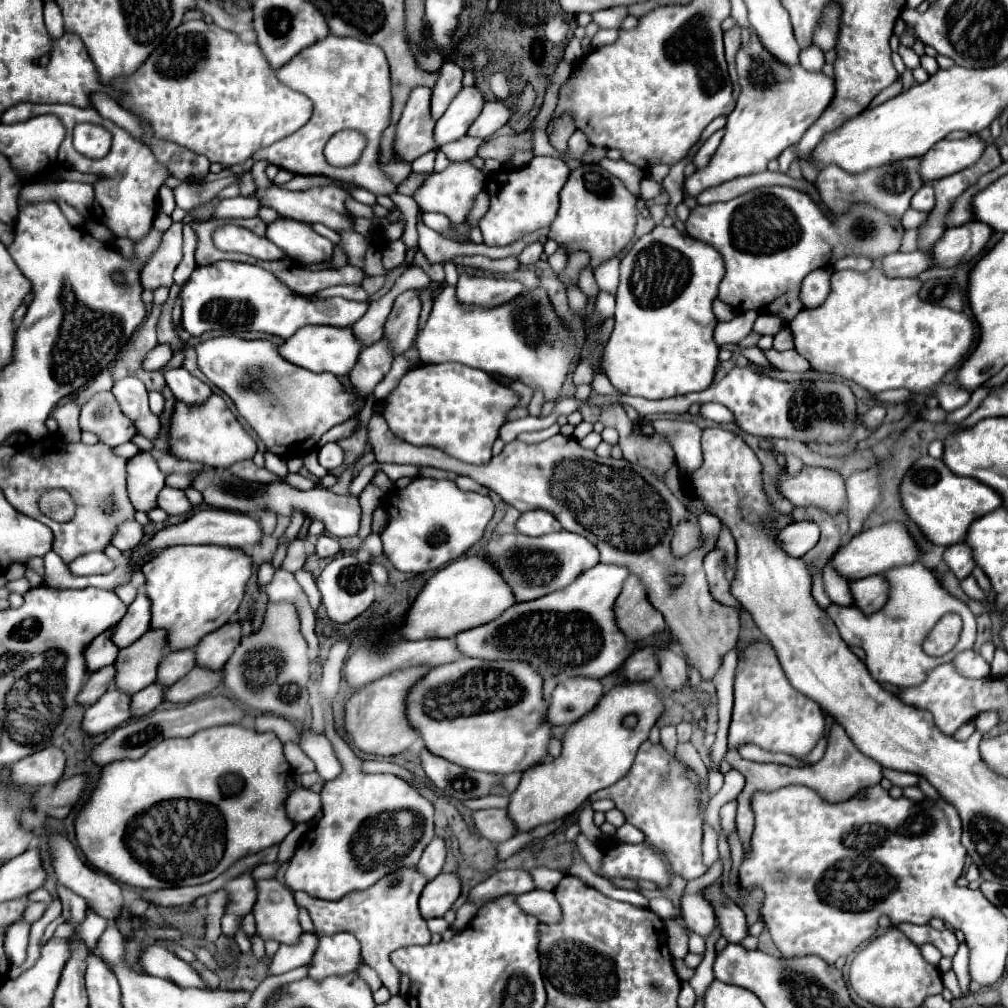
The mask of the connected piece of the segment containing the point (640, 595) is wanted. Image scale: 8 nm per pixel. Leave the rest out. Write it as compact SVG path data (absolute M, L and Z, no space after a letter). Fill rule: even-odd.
M635 575L623 583L623 591L615 601L615 623L619 631L633 643L639 643L665 629L665 619L649 603L643 585Z

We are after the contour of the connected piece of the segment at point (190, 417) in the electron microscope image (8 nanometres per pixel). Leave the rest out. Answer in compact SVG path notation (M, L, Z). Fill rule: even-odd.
M211 395L207 403L199 407L189 407L185 403L175 405L175 413L171 421L171 453L175 457L201 463L207 467L227 469L239 461L253 459L255 451L257 451L255 441L229 411L223 397Z

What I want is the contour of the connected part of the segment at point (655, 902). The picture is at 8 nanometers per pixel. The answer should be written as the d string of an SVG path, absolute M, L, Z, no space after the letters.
M657 897L657 899L651 899L649 901L649 909L653 913L657 913L661 919L669 919L673 913L677 913L679 909L675 905L671 905L665 897Z

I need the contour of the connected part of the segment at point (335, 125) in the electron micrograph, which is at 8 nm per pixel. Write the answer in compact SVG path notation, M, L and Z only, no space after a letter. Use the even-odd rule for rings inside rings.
M327 35L319 43L305 47L287 65L277 69L277 79L293 91L307 95L313 101L313 115L299 131L279 139L269 147L255 151L253 161L267 161L297 175L325 175L339 181L349 181L365 187L375 195L395 191L395 185L377 167L379 139L389 125L391 113L389 65L381 47L363 43L353 37ZM343 129L361 131L367 139L367 145L357 163L349 167L333 167L327 163L323 149L331 135Z

